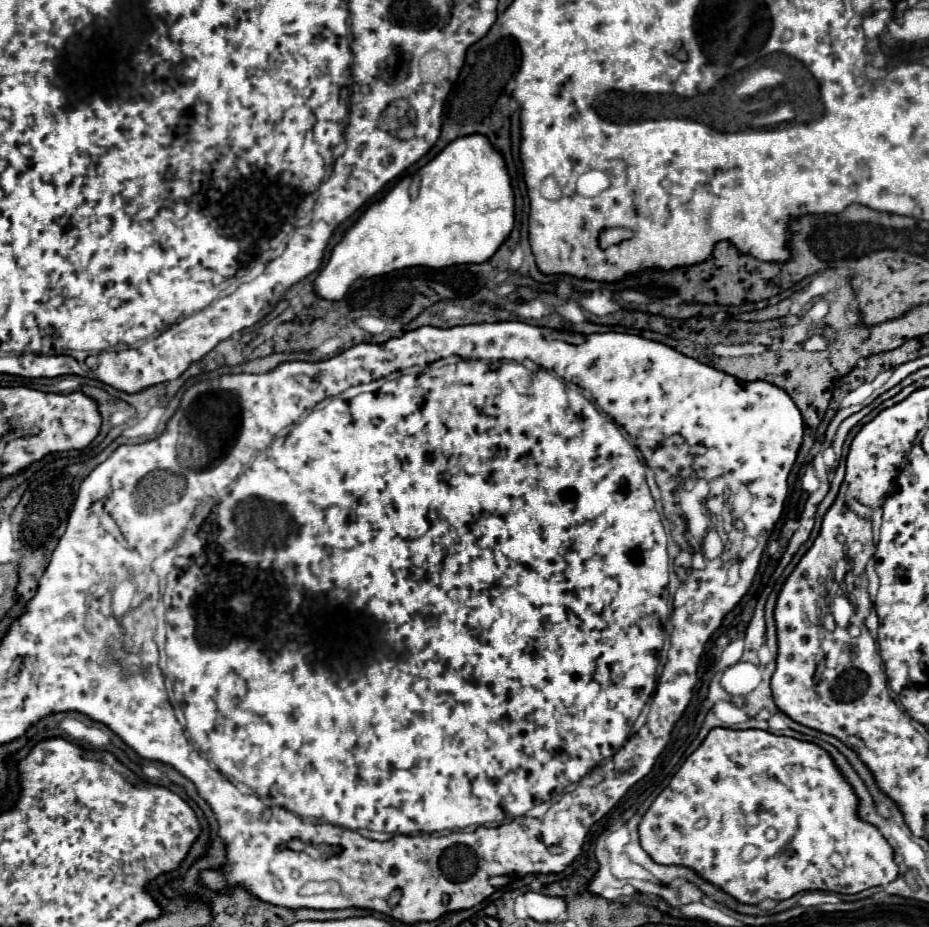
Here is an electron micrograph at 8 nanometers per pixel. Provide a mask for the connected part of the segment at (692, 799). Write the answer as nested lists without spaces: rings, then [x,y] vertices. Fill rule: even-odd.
[[[712,728],[708,732],[708,736],[704,738],[704,742],[686,758],[682,768],[672,776],[670,784],[658,794],[658,798],[652,802],[648,812],[642,816],[642,822],[638,826],[638,834],[640,834],[640,846],[644,848],[644,852],[656,864],[688,866],[700,878],[704,878],[706,882],[712,882],[716,888],[728,892],[732,898],[736,898],[742,904],[760,904],[764,898],[772,898],[772,900],[780,902],[780,900],[792,898],[796,892],[806,892],[806,890],[838,892],[838,894],[858,894],[858,892],[868,890],[868,888],[886,886],[886,884],[894,882],[902,874],[898,864],[894,862],[894,848],[886,842],[886,838],[880,834],[880,830],[876,826],[860,820],[858,804],[860,802],[858,802],[858,796],[854,794],[854,788],[850,786],[846,776],[840,772],[840,768],[836,766],[834,758],[824,748],[816,746],[814,742],[796,740],[796,738],[790,738],[790,736],[778,736],[778,734],[772,734],[772,732],[766,732],[766,730],[754,730],[754,728],[750,728],[750,730]],[[750,814],[756,814],[756,818],[758,818],[758,822],[754,826],[750,826],[746,822],[746,818]],[[832,854],[840,854],[840,858],[844,860],[844,866],[840,870],[836,866],[832,866],[832,862],[830,862]]]

